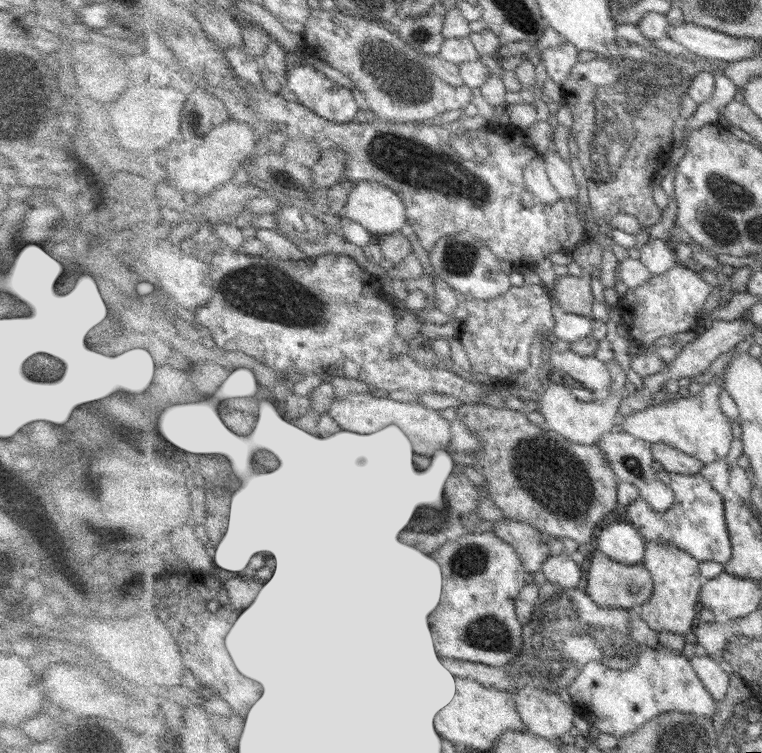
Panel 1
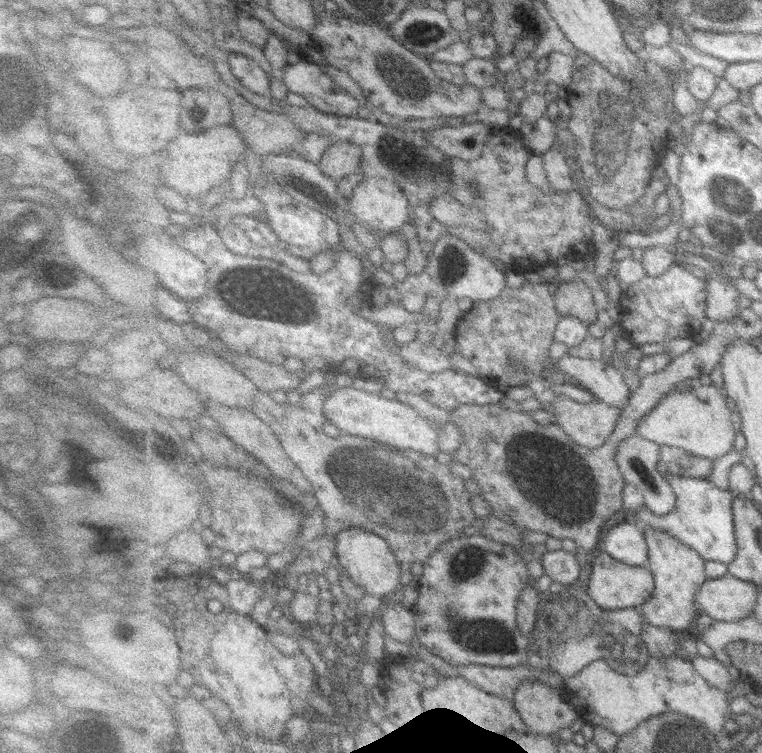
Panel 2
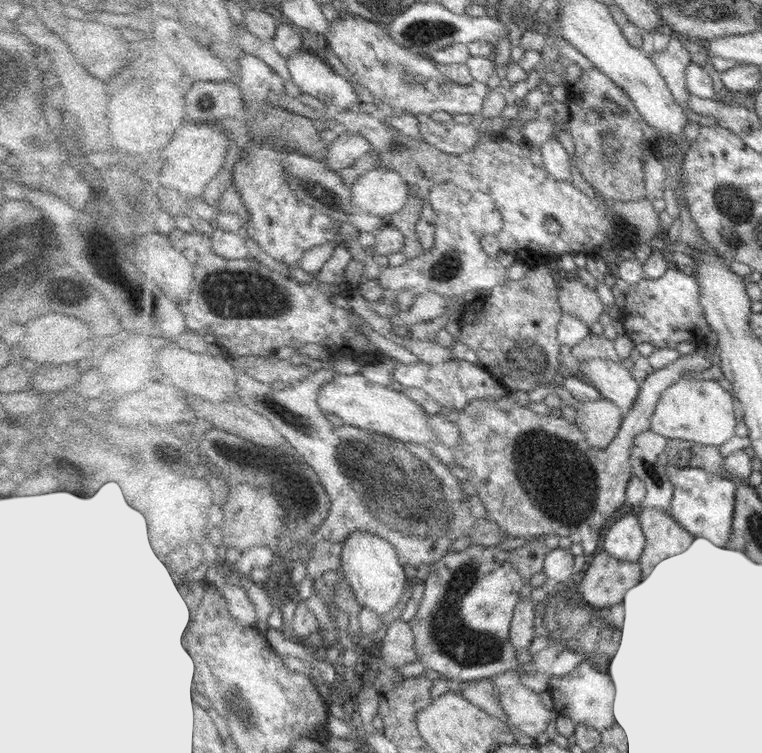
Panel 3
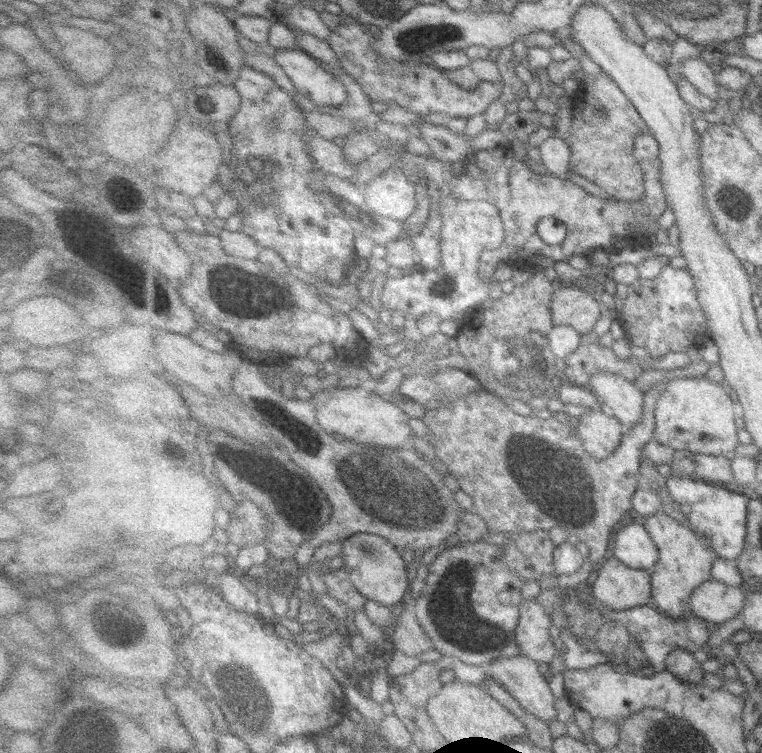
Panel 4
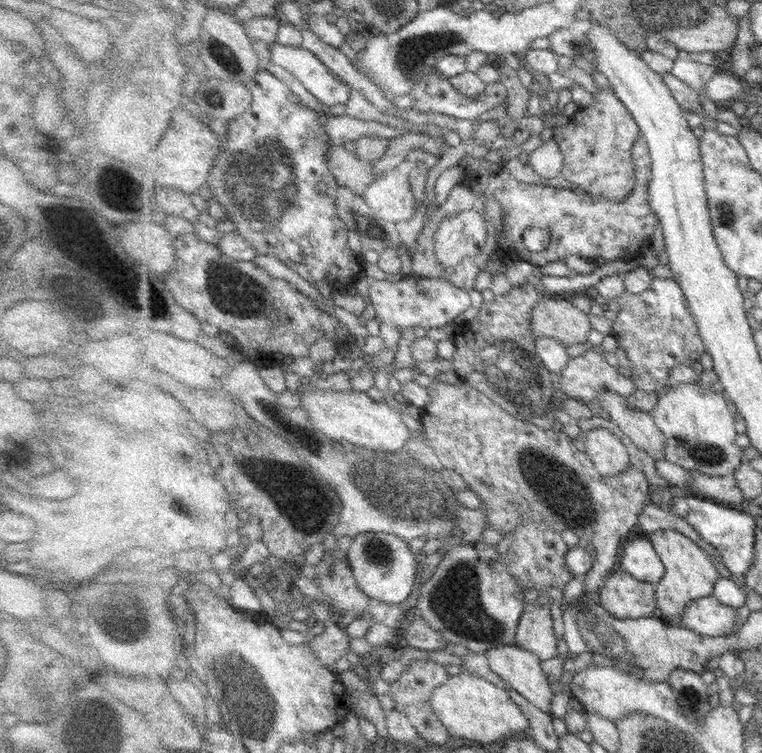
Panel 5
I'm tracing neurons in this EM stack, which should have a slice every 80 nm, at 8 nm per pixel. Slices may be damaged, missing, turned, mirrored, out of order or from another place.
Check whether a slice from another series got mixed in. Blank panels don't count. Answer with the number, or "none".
none

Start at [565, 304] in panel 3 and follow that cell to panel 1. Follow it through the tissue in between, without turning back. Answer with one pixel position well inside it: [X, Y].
[574, 294]

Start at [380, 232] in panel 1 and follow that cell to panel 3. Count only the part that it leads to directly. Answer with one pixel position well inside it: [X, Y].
[382, 191]

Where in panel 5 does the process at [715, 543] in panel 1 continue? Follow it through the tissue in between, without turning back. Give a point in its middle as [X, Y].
[732, 532]

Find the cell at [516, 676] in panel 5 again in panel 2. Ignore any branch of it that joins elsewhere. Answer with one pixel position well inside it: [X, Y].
[544, 711]

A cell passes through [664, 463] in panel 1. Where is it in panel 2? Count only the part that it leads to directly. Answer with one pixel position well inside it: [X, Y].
[682, 463]

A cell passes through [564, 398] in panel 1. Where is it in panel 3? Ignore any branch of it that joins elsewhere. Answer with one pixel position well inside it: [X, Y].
[602, 421]

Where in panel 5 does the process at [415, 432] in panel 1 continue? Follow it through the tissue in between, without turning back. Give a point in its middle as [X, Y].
[371, 423]

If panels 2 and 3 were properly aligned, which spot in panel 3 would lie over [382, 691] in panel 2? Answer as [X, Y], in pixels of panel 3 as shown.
[375, 710]

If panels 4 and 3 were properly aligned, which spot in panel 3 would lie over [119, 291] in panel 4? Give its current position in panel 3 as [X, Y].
[120, 303]

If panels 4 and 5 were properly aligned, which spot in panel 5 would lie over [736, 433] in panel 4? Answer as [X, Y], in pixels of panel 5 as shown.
[736, 450]

